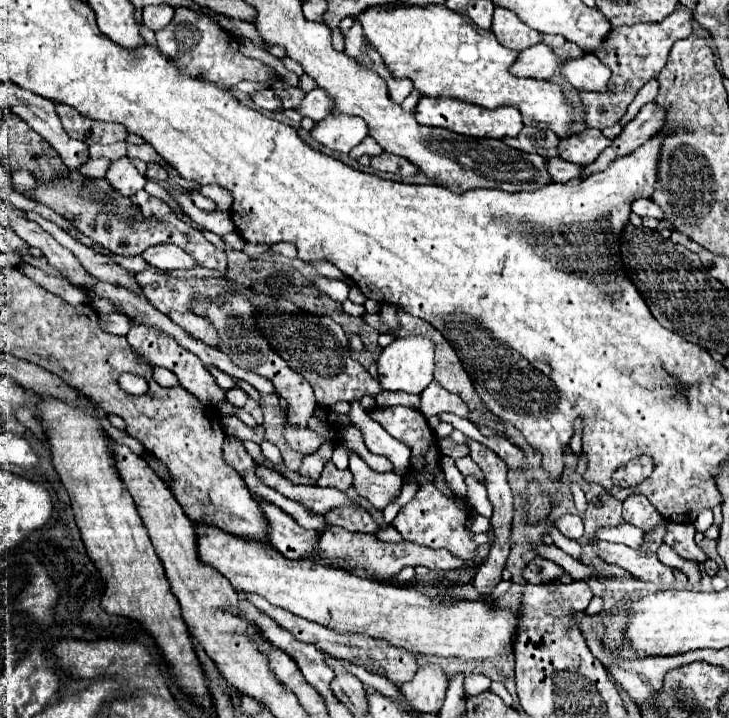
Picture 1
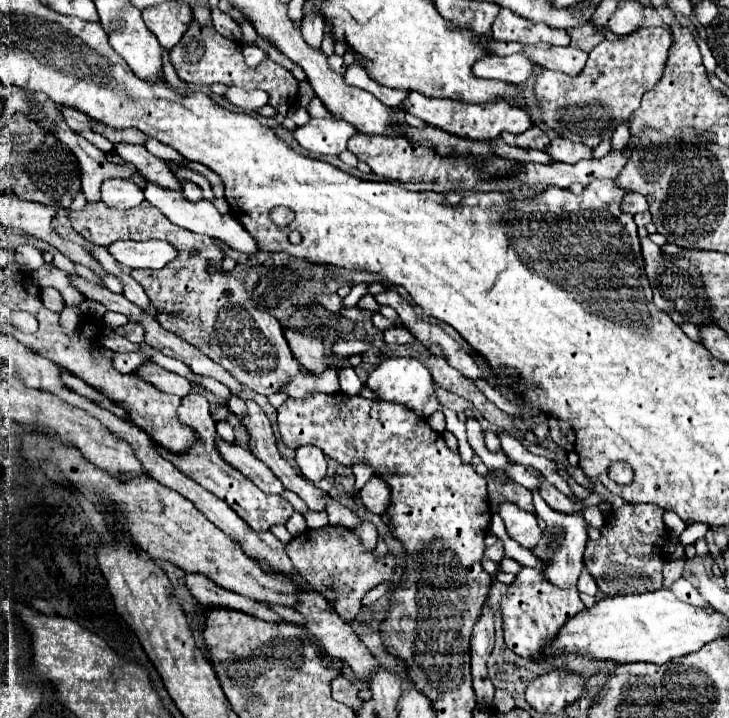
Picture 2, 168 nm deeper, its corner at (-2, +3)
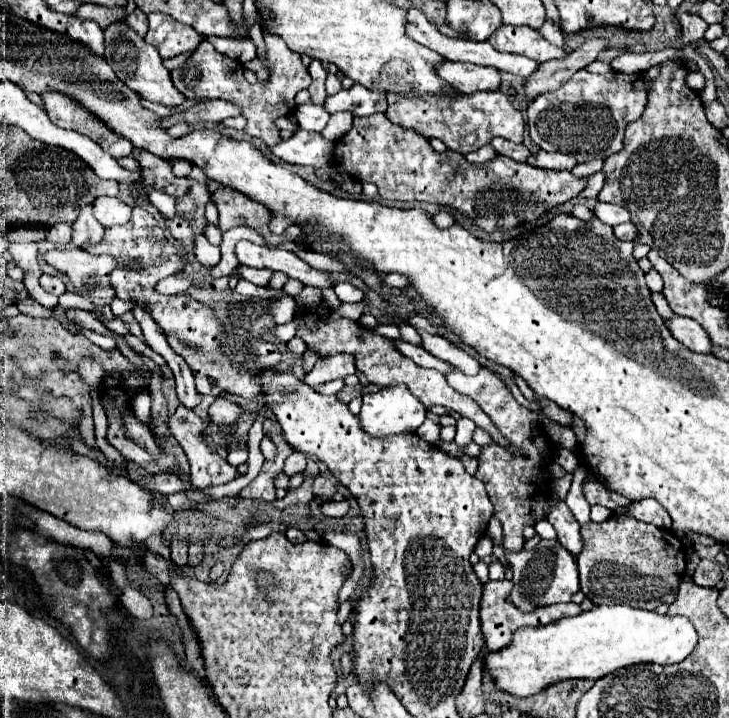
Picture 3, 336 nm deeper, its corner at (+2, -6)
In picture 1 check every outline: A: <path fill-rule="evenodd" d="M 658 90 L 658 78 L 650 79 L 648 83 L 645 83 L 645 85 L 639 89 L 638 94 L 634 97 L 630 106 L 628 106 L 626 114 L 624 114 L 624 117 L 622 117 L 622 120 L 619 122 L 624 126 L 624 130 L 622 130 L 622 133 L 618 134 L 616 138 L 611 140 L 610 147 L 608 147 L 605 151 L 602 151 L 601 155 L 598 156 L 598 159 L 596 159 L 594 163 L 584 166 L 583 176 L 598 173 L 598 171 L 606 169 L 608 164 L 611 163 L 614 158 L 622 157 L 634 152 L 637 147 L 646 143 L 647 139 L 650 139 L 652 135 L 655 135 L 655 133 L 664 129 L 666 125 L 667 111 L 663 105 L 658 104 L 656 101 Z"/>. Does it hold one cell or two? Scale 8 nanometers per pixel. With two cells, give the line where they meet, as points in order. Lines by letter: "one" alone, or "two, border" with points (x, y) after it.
A: two, border (655, 100), (647, 102), (624, 126)

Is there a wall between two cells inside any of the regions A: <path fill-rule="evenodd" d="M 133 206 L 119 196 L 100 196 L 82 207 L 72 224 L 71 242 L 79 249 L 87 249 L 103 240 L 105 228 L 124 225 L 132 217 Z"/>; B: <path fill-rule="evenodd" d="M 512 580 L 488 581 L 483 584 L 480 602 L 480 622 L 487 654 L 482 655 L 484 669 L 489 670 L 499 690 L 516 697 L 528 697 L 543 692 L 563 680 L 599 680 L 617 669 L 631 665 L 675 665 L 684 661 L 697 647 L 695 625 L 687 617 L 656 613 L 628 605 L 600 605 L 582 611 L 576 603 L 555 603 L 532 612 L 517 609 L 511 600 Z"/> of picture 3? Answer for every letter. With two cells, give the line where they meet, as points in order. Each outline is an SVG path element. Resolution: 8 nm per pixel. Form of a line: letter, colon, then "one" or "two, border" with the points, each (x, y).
A: two, border (92, 203), (92, 215), (104, 228)
B: two, border (582, 612), (540, 626), (522, 626), (511, 636), (511, 641), (506, 646), (488, 651)

